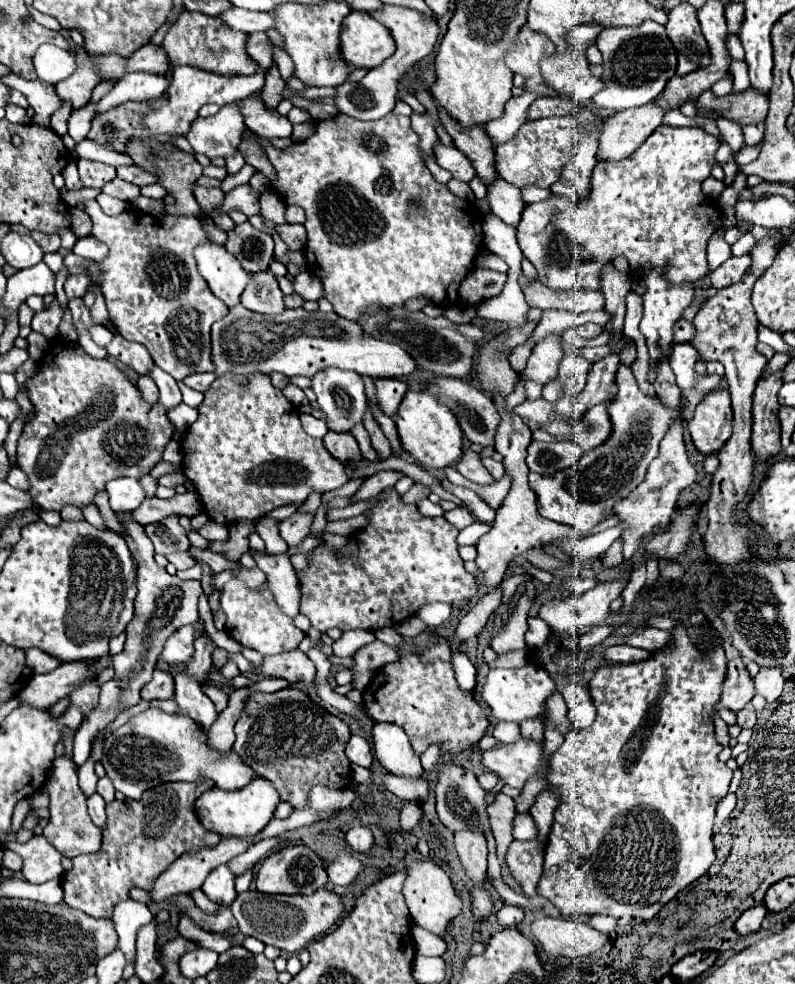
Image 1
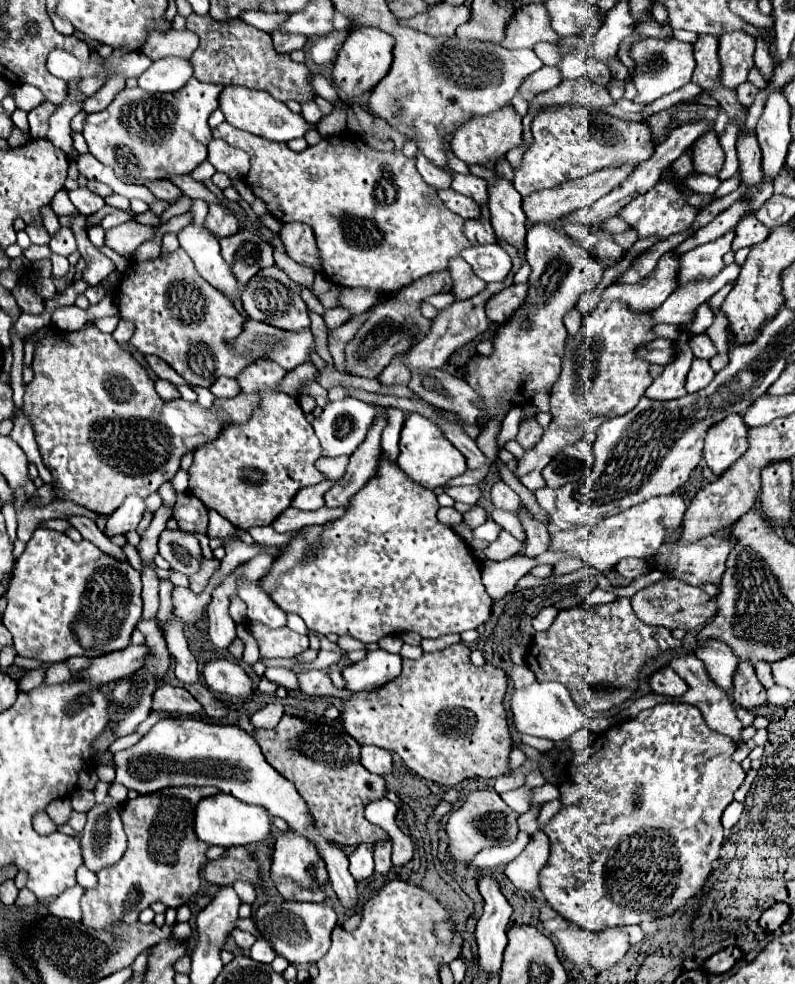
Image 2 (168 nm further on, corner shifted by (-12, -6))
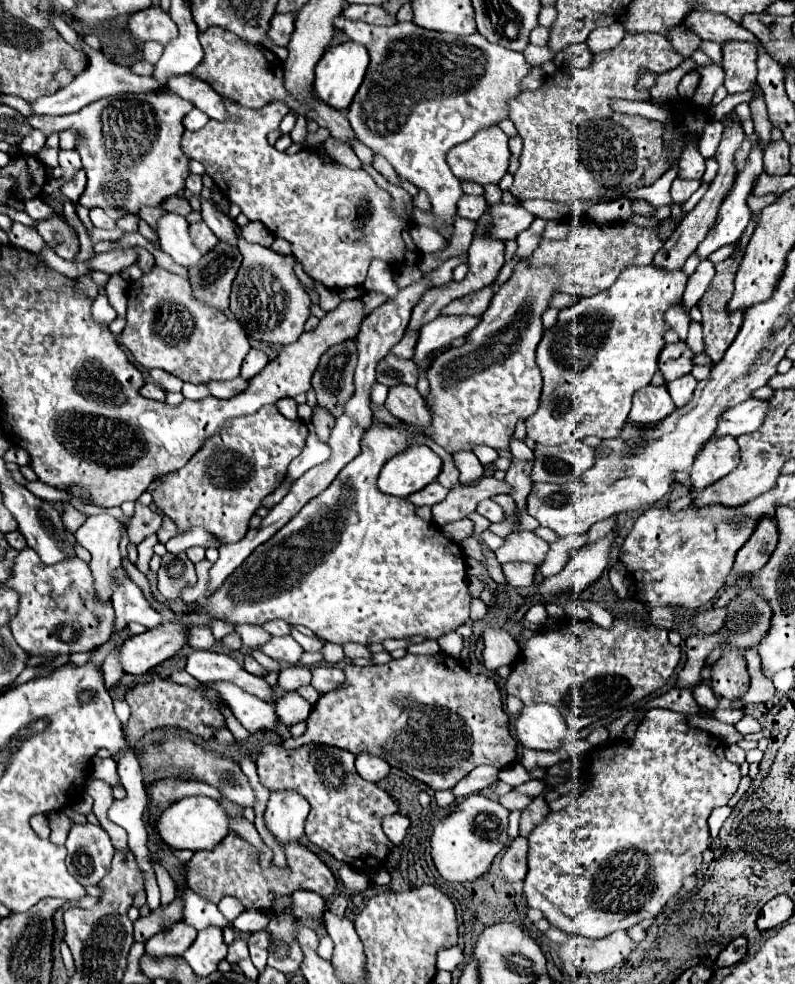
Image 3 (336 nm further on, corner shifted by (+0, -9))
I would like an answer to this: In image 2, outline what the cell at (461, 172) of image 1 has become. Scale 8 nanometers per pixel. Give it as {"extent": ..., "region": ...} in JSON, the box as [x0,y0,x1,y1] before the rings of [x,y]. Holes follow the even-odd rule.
{"extent":[452,173,488,205],"region":[[[454,173],[454,181],[452,181],[452,189],[474,199],[478,205],[488,201],[488,189],[486,189],[486,181],[482,177],[476,177],[472,173],[462,175],[462,173]]]}

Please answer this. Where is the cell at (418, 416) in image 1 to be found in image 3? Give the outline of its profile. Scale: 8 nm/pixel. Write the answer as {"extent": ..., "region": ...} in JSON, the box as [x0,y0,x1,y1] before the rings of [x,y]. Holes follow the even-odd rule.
{"extent":[378,444,442,498],"region":[[[414,444],[386,462],[378,476],[378,490],[404,498],[434,482],[440,474],[440,466],[442,460],[428,446]]]}

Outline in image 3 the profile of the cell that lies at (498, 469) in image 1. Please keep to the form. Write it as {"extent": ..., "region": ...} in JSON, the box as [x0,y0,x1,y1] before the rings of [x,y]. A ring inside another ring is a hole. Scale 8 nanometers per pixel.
{"extent":[478,500,504,522],"region":[[[484,500],[484,502],[480,502],[478,512],[480,512],[482,516],[486,516],[490,522],[502,522],[502,520],[504,520],[504,510],[502,510],[502,506],[498,506],[494,500]]]}

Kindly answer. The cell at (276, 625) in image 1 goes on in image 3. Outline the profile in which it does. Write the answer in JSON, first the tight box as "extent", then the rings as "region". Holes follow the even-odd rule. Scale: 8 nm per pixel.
{"extent":[260,636,302,664],"region":[[[282,636],[282,638],[272,638],[268,644],[260,648],[266,656],[278,660],[278,662],[288,662],[288,664],[298,664],[302,656],[302,646],[292,638],[292,636]]]}

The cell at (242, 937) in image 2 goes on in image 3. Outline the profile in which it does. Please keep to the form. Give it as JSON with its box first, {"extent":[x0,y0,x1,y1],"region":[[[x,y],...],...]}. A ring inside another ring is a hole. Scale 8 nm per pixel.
{"extent":[226,940,248,964],"region":[[[234,940],[234,942],[228,946],[228,956],[226,956],[226,960],[228,960],[230,964],[240,964],[244,958],[248,958],[246,940]]]}

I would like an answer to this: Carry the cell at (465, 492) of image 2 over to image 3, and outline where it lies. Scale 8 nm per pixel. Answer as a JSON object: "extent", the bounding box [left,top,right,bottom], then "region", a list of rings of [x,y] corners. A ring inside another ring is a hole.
{"extent":[408,482,448,506],"region":[[[432,482],[428,486],[424,486],[422,490],[414,492],[408,496],[408,502],[412,502],[414,506],[434,506],[438,502],[442,502],[446,498],[448,490],[444,486],[440,486],[438,482]]]}

